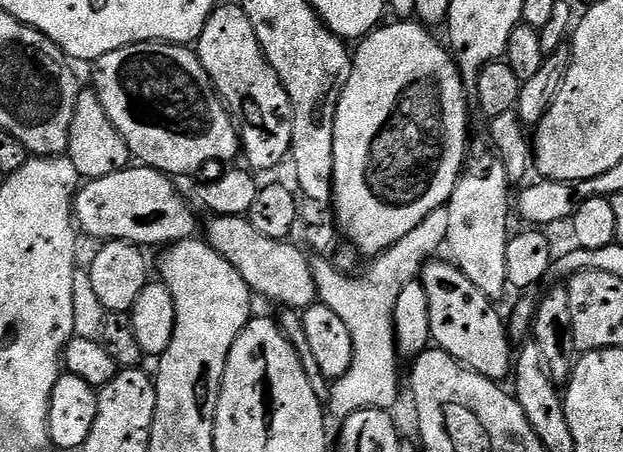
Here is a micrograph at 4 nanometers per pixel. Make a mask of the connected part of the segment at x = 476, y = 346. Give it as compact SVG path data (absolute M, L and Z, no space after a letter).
M432 260L423 267L421 281L425 288L425 296L429 296L429 328L431 329L432 343L438 349L449 352L449 356L453 356L461 363L462 366L468 366L469 369L477 371L481 376L503 380L503 377L510 375L513 370L513 350L511 354L512 339L509 337L509 326L499 315L499 310L492 299L485 296L485 292L481 292L481 288L477 288L477 284L473 284L473 280L469 280L469 276L465 276L465 272L461 272L450 261Z

